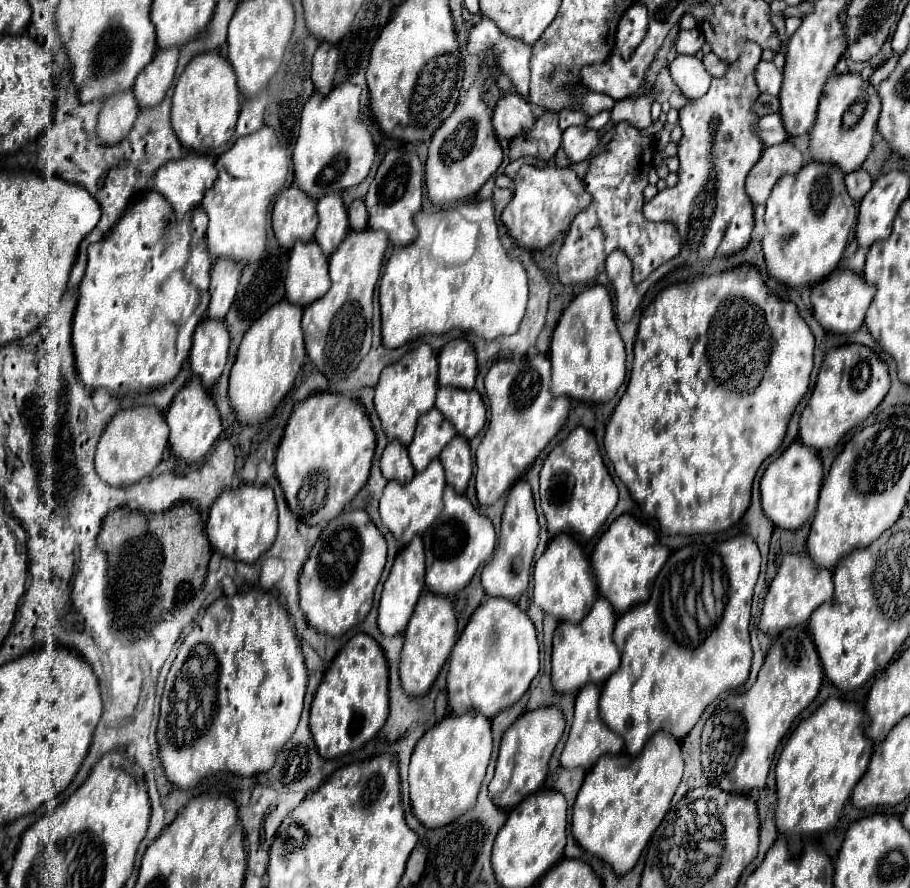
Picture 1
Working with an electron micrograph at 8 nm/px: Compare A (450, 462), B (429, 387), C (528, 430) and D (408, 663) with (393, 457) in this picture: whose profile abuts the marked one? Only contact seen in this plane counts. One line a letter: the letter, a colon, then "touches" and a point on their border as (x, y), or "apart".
A: apart
B: touches (400, 442)
C: apart
D: apart

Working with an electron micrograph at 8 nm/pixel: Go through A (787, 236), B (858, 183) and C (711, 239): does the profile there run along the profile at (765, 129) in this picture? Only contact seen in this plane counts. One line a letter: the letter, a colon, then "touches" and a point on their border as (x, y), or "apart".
A: apart
B: apart
C: touches (757, 134)

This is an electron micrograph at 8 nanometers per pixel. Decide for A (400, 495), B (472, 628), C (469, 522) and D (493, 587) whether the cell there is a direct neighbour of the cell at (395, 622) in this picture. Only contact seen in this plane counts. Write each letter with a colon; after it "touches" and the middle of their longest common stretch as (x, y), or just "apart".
A: touches (410, 541)
B: apart
C: touches (425, 560)
D: apart

